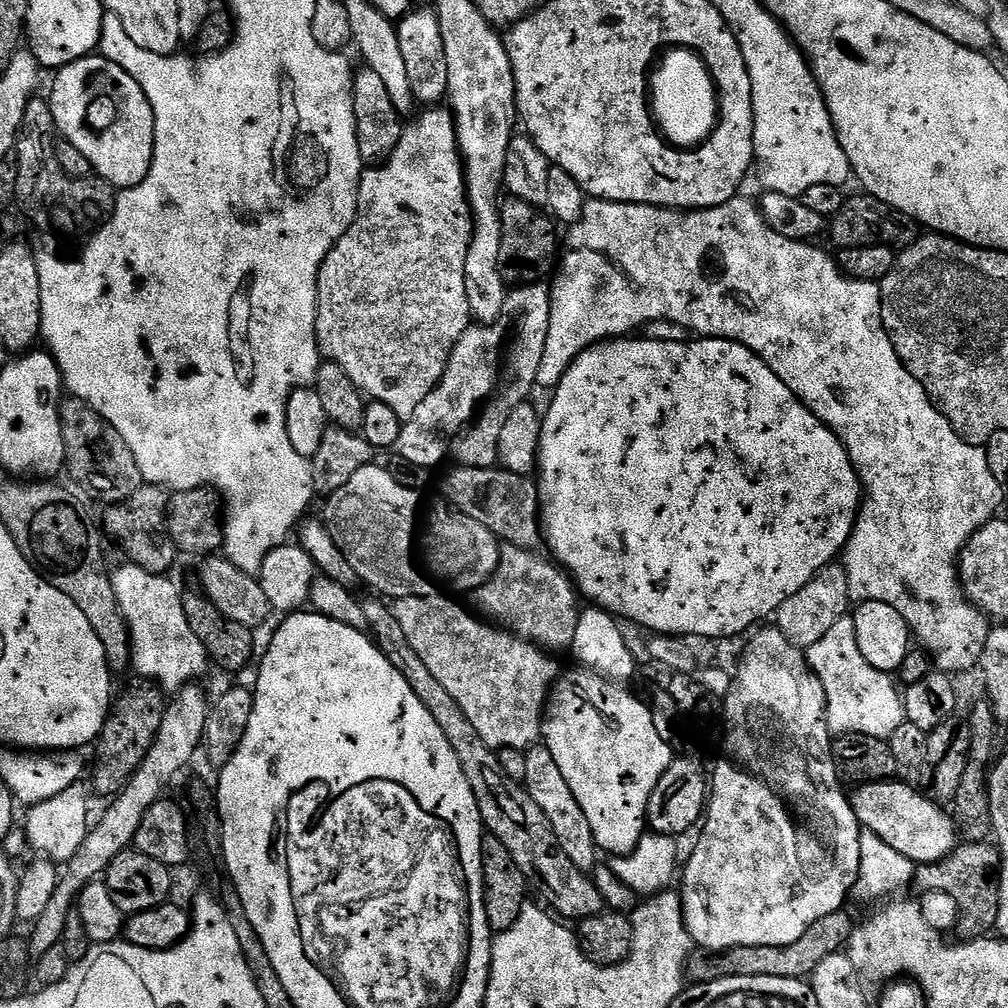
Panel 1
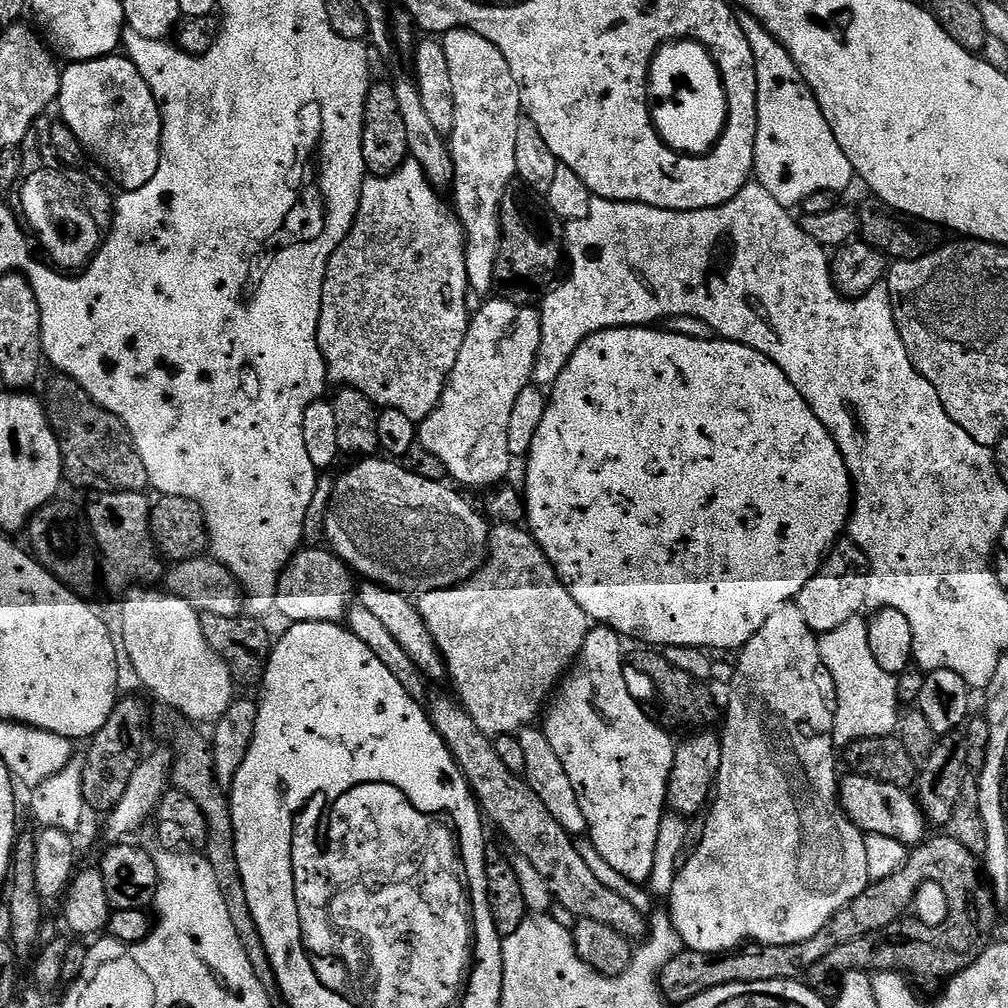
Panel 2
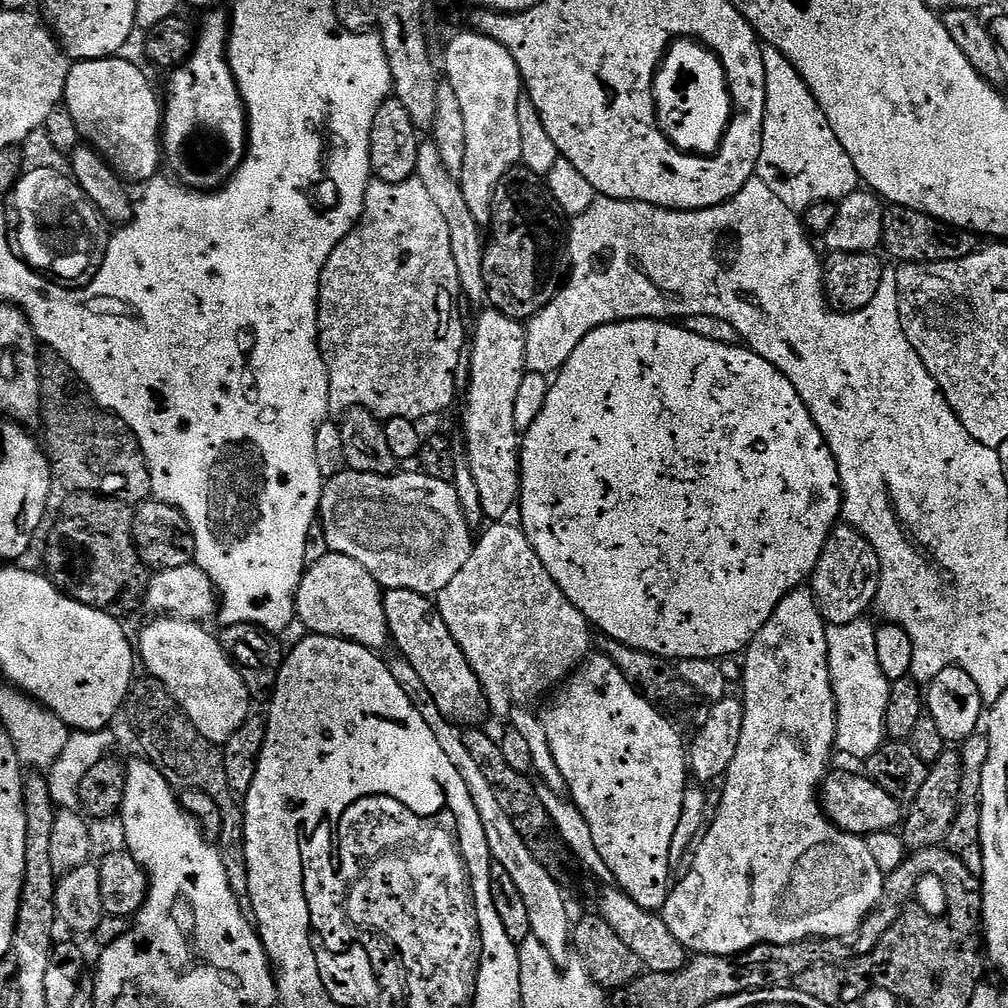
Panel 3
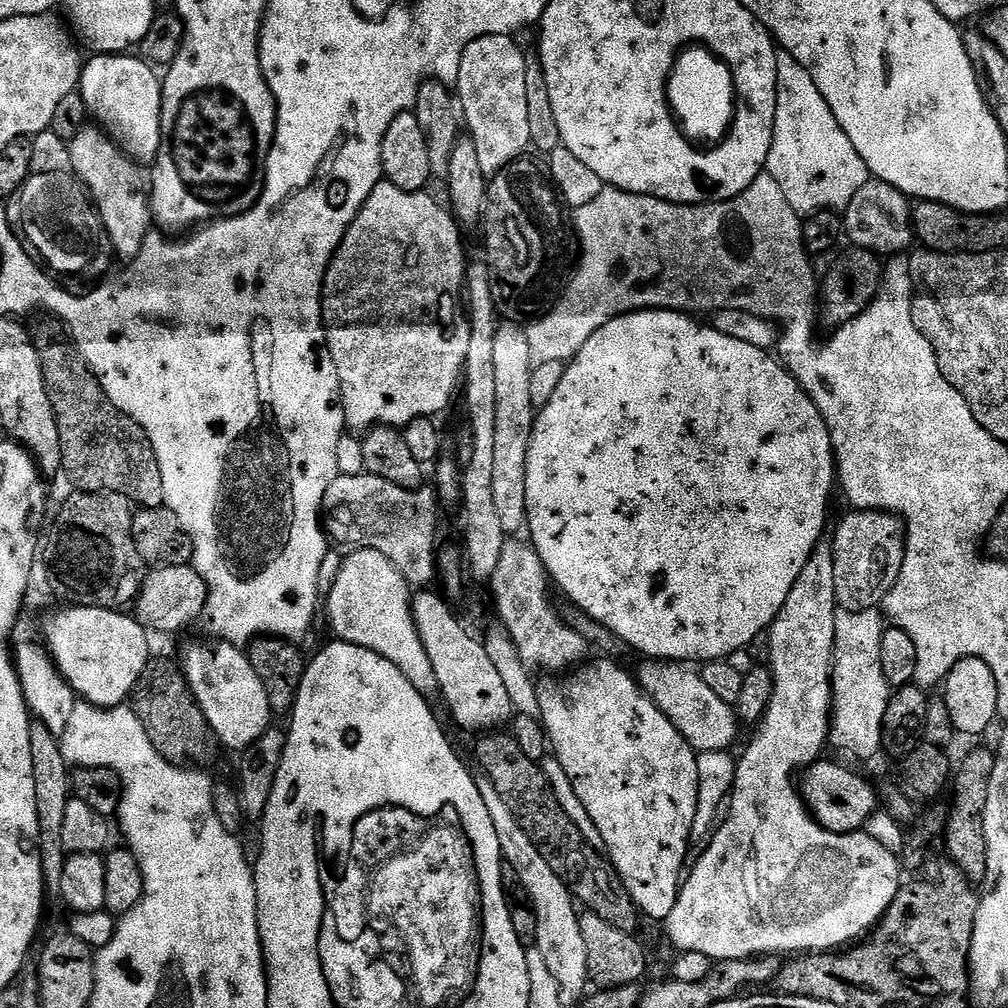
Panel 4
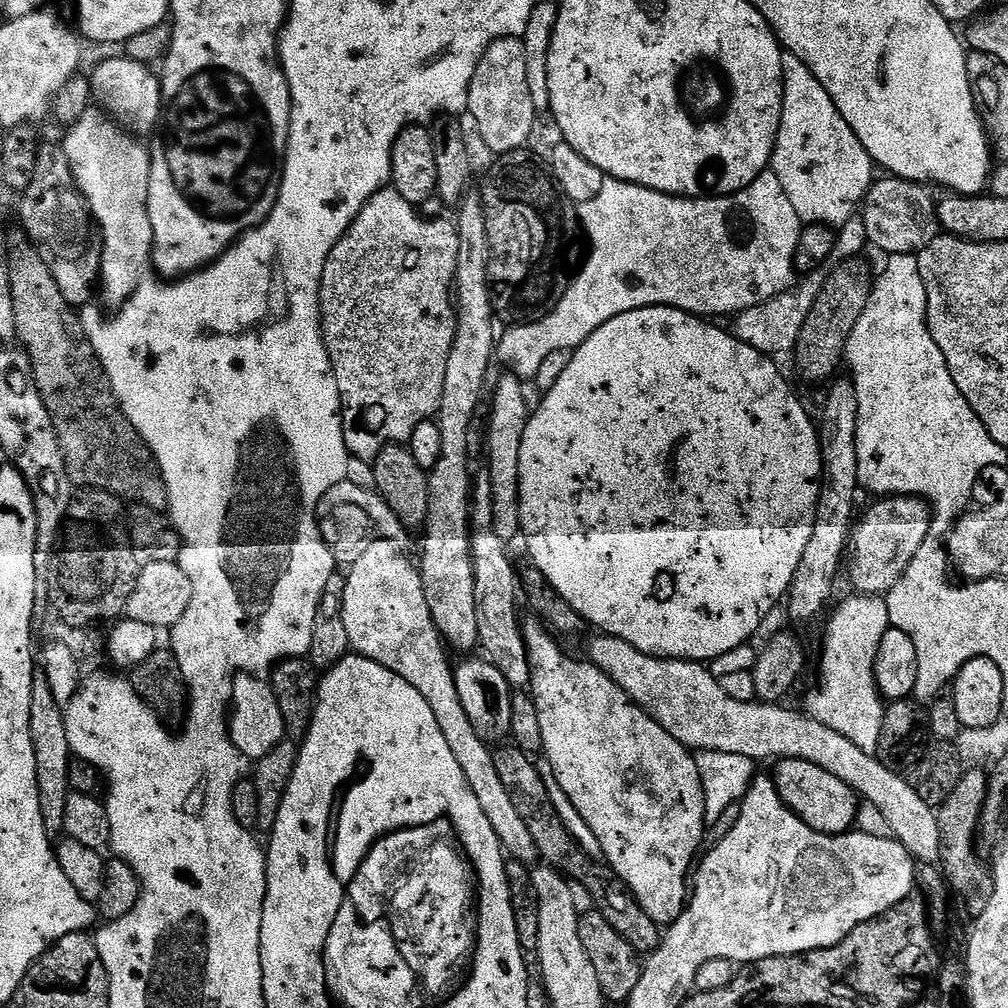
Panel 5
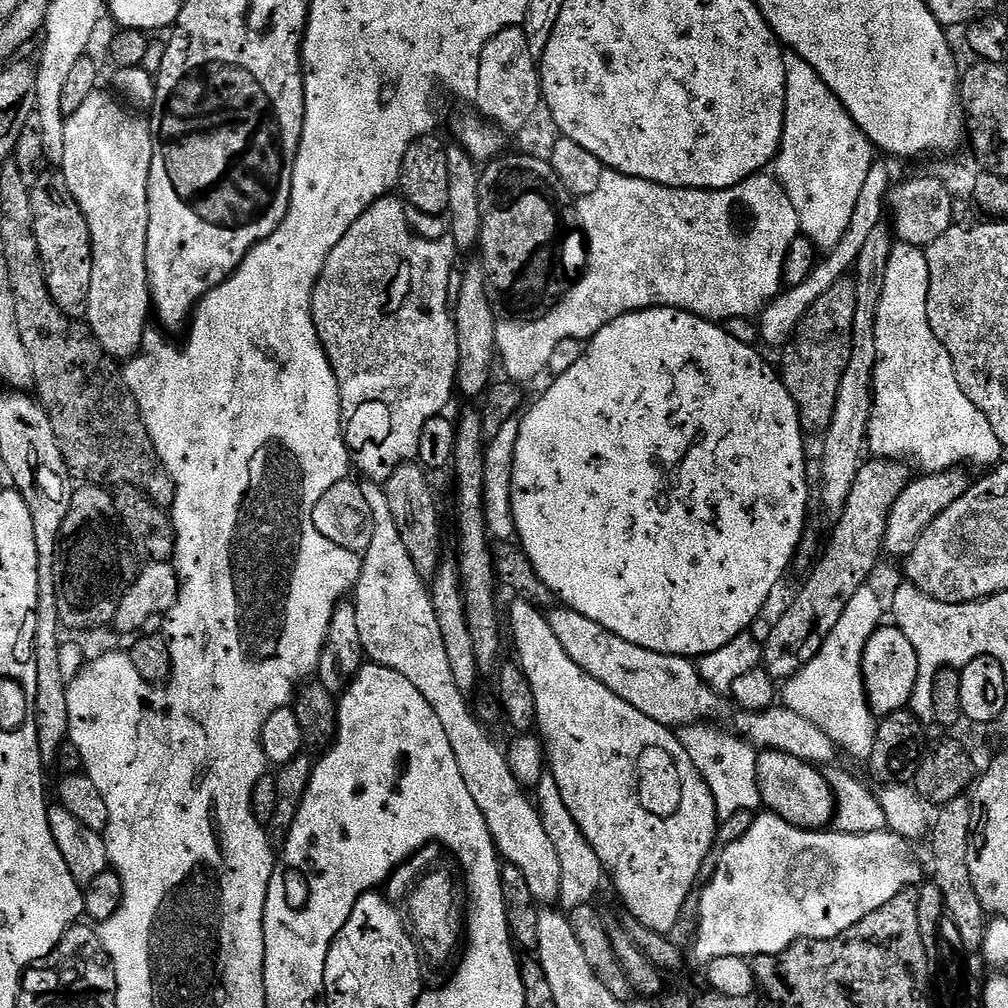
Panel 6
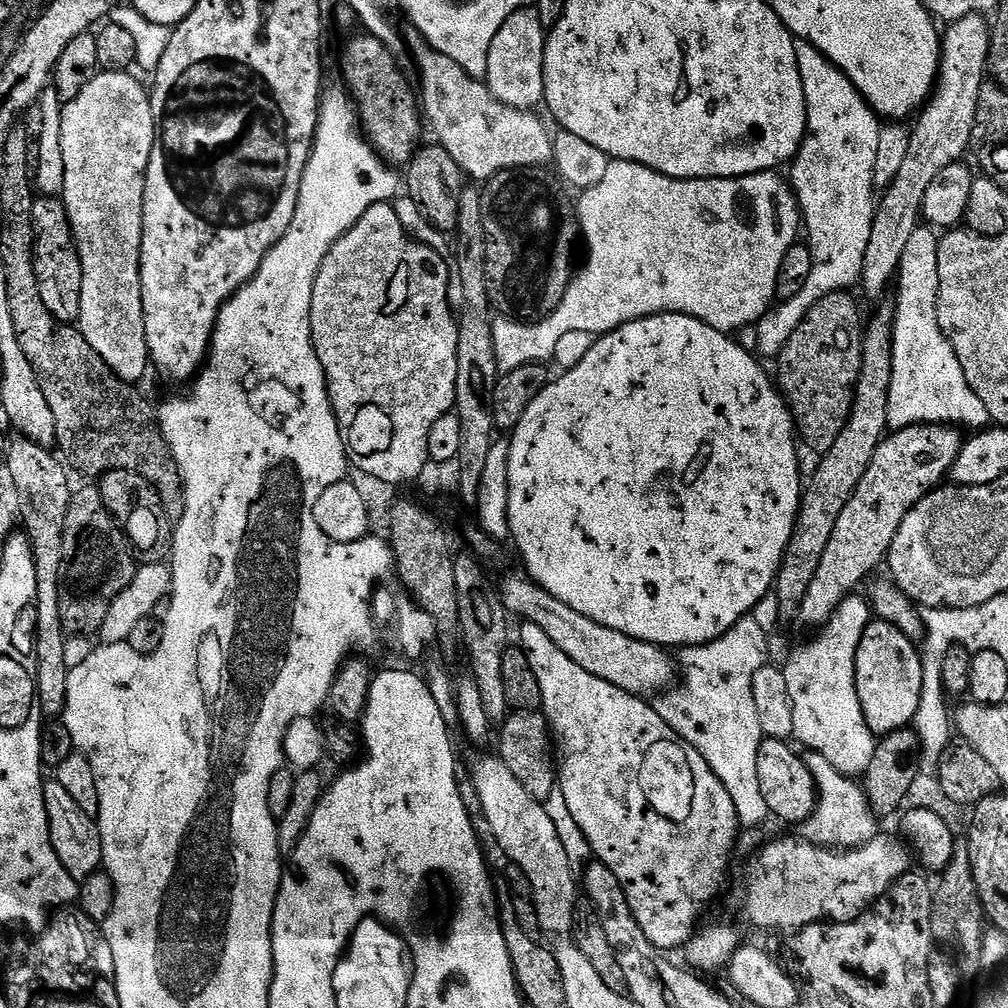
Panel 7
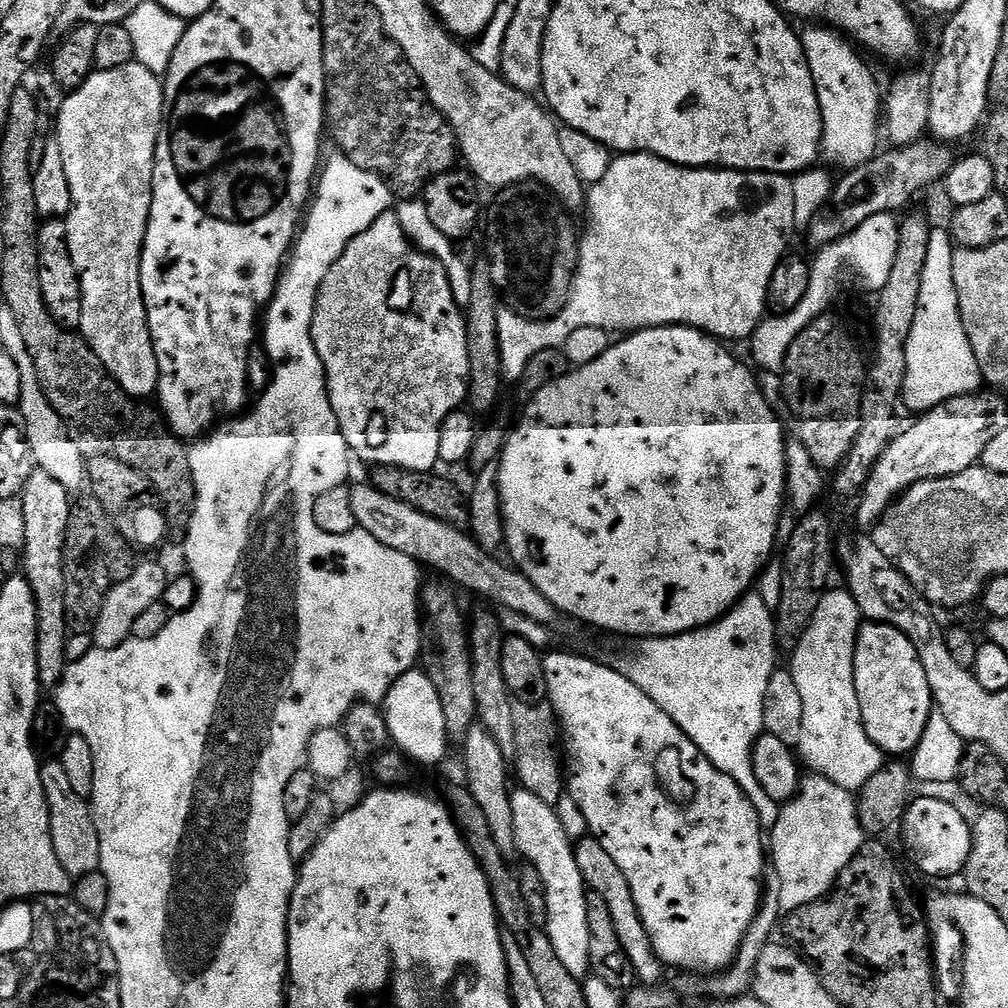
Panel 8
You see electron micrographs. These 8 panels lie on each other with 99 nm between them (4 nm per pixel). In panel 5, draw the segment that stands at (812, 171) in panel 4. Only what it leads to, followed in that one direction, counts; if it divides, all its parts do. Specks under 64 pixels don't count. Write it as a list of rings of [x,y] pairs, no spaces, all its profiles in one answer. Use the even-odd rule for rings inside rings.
[[[782,51],[782,74],[784,75],[784,105],[780,129],[776,135],[776,148],[772,151],[770,171],[782,182],[782,190],[786,190],[786,198],[790,198],[790,206],[799,214],[804,224],[827,224],[836,230],[847,220],[857,215],[863,205],[868,189],[874,183],[874,165],[870,154],[858,142],[858,138],[850,130],[850,126],[838,114],[838,106],[826,94],[822,82],[810,74],[810,70],[794,54]]]

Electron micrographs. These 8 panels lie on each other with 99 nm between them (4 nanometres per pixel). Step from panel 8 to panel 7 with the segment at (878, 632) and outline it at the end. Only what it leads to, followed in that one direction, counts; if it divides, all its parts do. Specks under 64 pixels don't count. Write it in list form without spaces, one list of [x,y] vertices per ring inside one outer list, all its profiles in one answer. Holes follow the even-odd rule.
[[[876,618],[866,626],[856,651],[856,689],[872,735],[883,738],[915,721],[924,681],[924,661],[917,645],[902,630]]]

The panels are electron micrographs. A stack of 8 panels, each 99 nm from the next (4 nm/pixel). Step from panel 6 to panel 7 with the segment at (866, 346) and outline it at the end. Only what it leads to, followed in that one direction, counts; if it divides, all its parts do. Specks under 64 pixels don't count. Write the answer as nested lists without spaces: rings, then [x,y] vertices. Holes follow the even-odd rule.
[[[973,14],[953,20],[947,25],[948,33],[945,31],[942,36],[940,46],[940,74],[936,82],[936,87],[926,105],[919,113],[915,121],[916,128],[911,131],[912,142],[907,151],[902,167],[898,171],[898,176],[886,191],[884,196],[879,197],[876,218],[870,236],[870,246],[866,248],[866,258],[864,259],[864,269],[860,275],[860,284],[864,292],[870,299],[879,301],[884,291],[888,288],[888,283],[897,279],[902,262],[902,253],[906,251],[906,245],[910,243],[910,234],[921,227],[922,213],[924,210],[924,199],[926,190],[930,190],[934,178],[946,170],[946,166],[959,164],[965,159],[964,155],[969,155],[972,148],[972,135],[974,134],[975,118],[978,114],[979,95],[986,83],[986,73],[990,68],[990,57],[992,55],[992,28],[983,15]]]

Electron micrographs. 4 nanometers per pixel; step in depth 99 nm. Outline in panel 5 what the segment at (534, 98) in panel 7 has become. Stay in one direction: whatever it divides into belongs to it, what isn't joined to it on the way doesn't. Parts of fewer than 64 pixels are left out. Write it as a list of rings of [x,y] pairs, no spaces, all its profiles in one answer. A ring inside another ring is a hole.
[[[505,38],[495,40],[476,64],[474,76],[468,87],[468,112],[476,119],[476,128],[484,144],[496,154],[512,154],[515,148],[523,149],[530,138],[531,127],[538,117],[534,98],[530,98],[530,85],[526,83],[526,50],[523,39]]]

